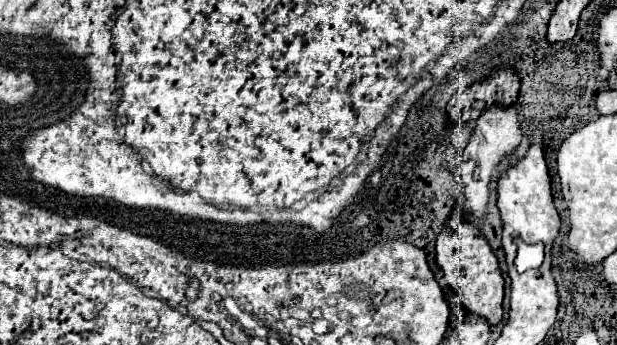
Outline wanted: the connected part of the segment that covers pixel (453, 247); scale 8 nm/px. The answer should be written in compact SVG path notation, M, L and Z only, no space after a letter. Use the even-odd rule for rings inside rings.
M454 210L446 228L436 240L436 262L442 270L446 284L456 290L468 312L478 318L486 318L490 326L502 322L502 298L504 298L504 278L498 268L498 260L490 250L488 242L476 226L466 226L460 210Z

